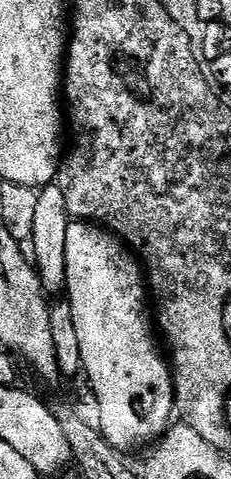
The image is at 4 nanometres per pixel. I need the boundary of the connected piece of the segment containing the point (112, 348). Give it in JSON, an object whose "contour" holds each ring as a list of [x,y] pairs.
{"contour":[[[72,221],[69,233],[65,233],[65,269],[65,295],[73,309],[73,321],[77,324],[83,362],[82,374],[87,375],[91,382],[91,391],[95,394],[96,405],[99,406],[97,427],[109,445],[122,453],[128,453],[134,447],[146,448],[172,426],[176,409],[171,364],[161,347],[159,352],[159,347],[155,344],[153,319],[152,316],[151,319],[147,316],[149,287],[145,282],[144,268],[127,244],[119,236],[111,234],[107,228],[86,221]]]}

